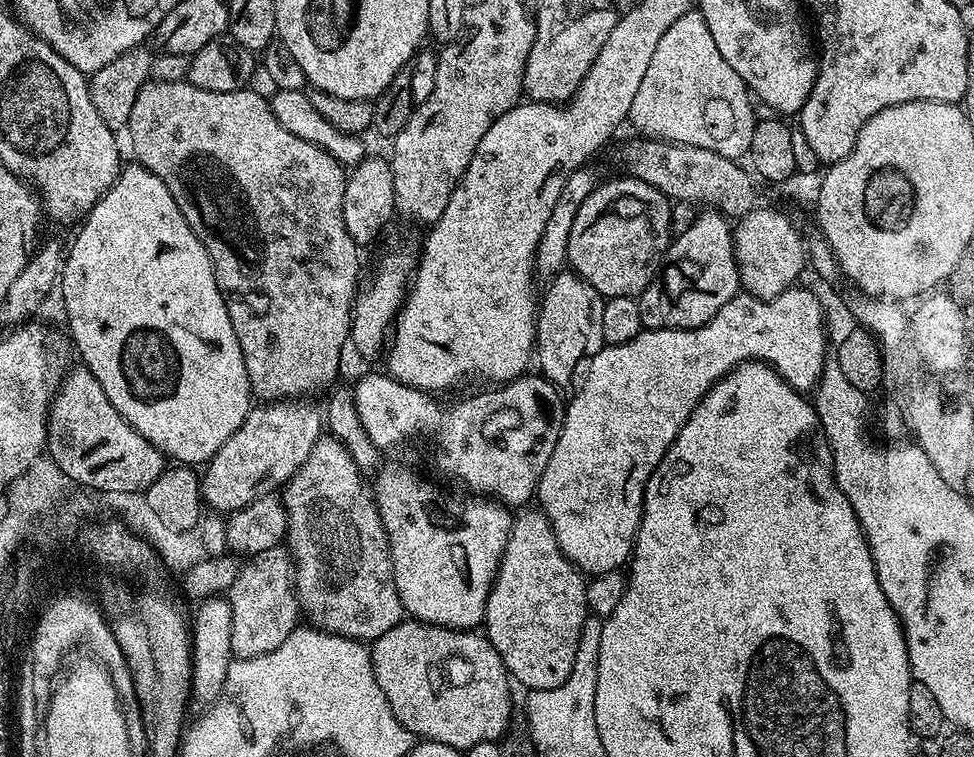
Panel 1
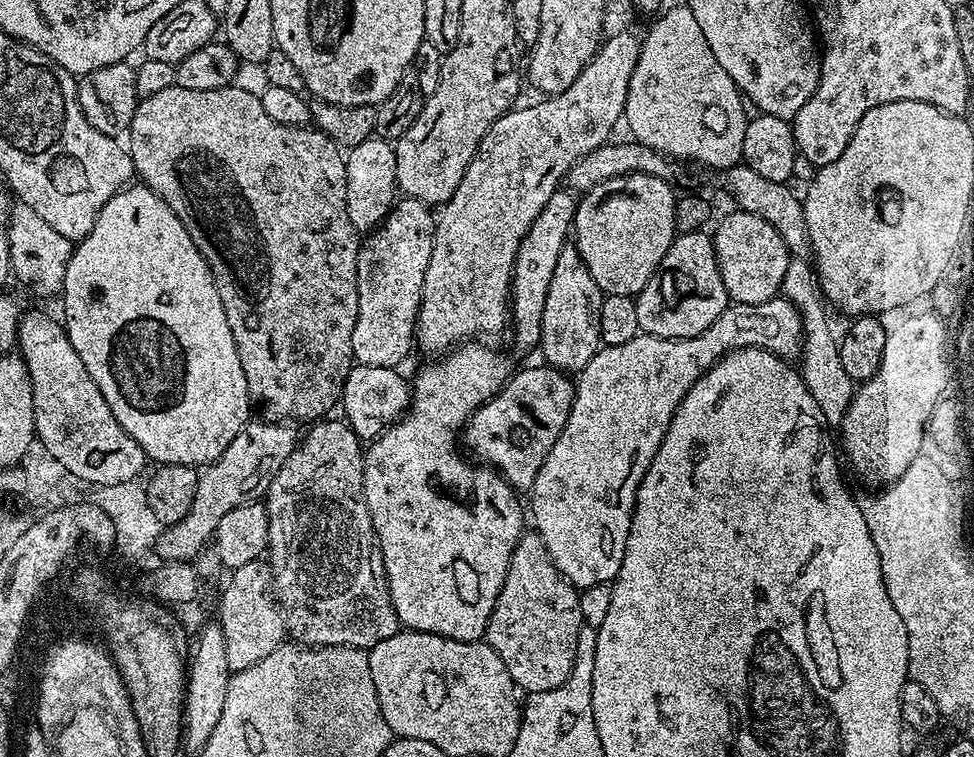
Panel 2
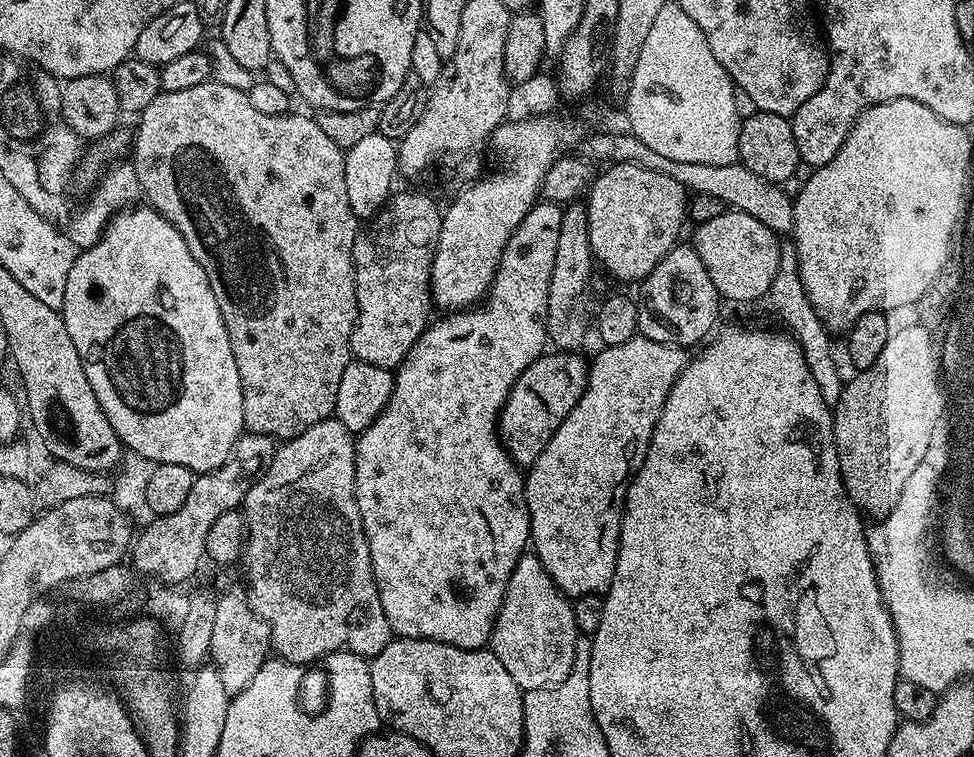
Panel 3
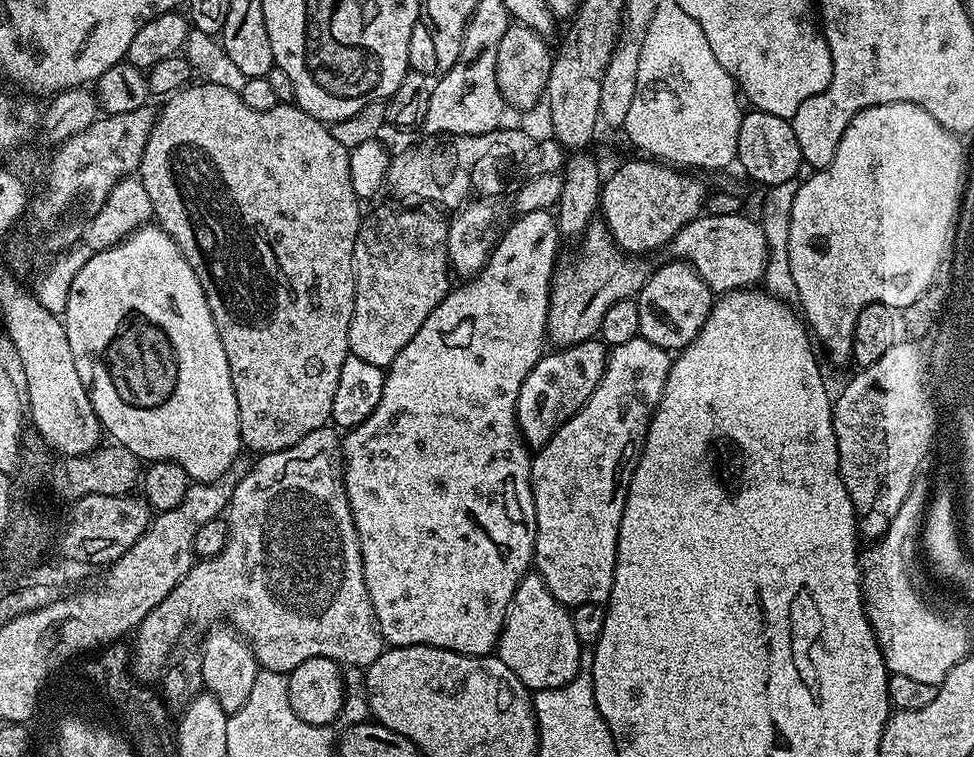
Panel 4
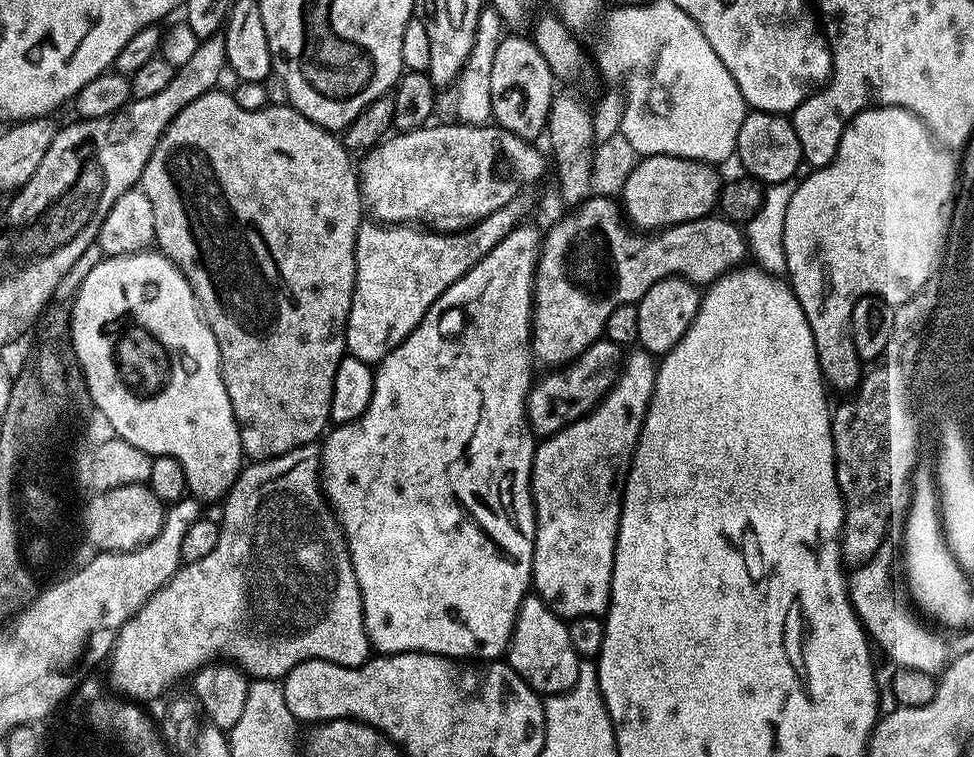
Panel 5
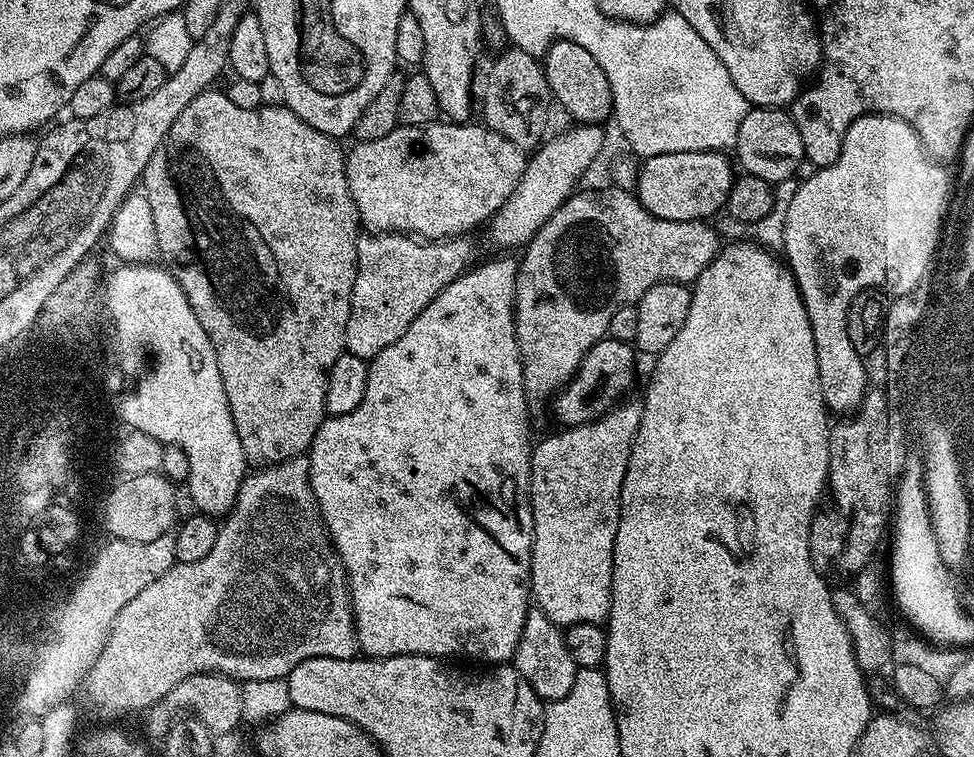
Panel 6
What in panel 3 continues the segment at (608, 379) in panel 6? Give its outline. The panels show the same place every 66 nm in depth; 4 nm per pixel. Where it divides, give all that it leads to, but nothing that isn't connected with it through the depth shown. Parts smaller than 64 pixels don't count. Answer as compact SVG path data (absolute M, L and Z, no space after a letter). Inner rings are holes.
M549 351L539 356L536 361L514 382L510 394L506 398L504 408L500 412L498 431L500 442L515 464L530 466L546 450L546 442L554 438L558 426L574 410L578 398L588 385L590 371L589 361L580 357L579 351Z

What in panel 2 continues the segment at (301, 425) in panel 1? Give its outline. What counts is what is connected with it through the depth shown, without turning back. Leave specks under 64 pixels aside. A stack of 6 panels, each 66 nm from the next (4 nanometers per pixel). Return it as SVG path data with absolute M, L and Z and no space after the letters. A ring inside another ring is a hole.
M249 422L243 430L222 450L222 454L213 464L207 465L198 475L198 486L194 490L194 502L184 518L176 524L169 524L160 534L159 555L165 561L191 561L205 551L216 531L218 521L234 510L234 506L259 501L267 492L274 474L282 466L298 443L295 427L280 422Z

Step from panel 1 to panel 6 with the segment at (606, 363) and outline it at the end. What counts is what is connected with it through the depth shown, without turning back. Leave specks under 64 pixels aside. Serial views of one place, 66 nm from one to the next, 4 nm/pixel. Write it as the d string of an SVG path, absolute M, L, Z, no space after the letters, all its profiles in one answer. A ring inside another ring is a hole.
M639 399L631 400L617 404L615 408L611 408L604 416L592 420L589 424L565 427L563 430L560 430L564 432L556 432L553 436L546 437L541 444L539 441L532 449L530 482L528 483L528 490L532 501L532 587L530 589L530 596L539 612L546 614L546 618L550 618L550 622L560 625L561 629L564 630L582 622L603 625L610 614L610 606L612 605L614 538L618 534L618 522L620 521L622 482L626 478L626 466L632 453L632 443L636 437L636 431L642 422L642 410L644 409L643 403Z

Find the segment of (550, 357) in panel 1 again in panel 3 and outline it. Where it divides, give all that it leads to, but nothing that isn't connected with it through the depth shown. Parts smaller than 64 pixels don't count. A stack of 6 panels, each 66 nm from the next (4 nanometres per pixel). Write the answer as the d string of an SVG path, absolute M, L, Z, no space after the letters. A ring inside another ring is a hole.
M573 202L564 208L562 230L558 230L558 251L554 253L554 274L550 274L548 291L548 339L553 349L574 352L583 349L584 339L590 336L590 312L588 316L588 287L592 284L594 261L590 250L588 210L583 203Z

